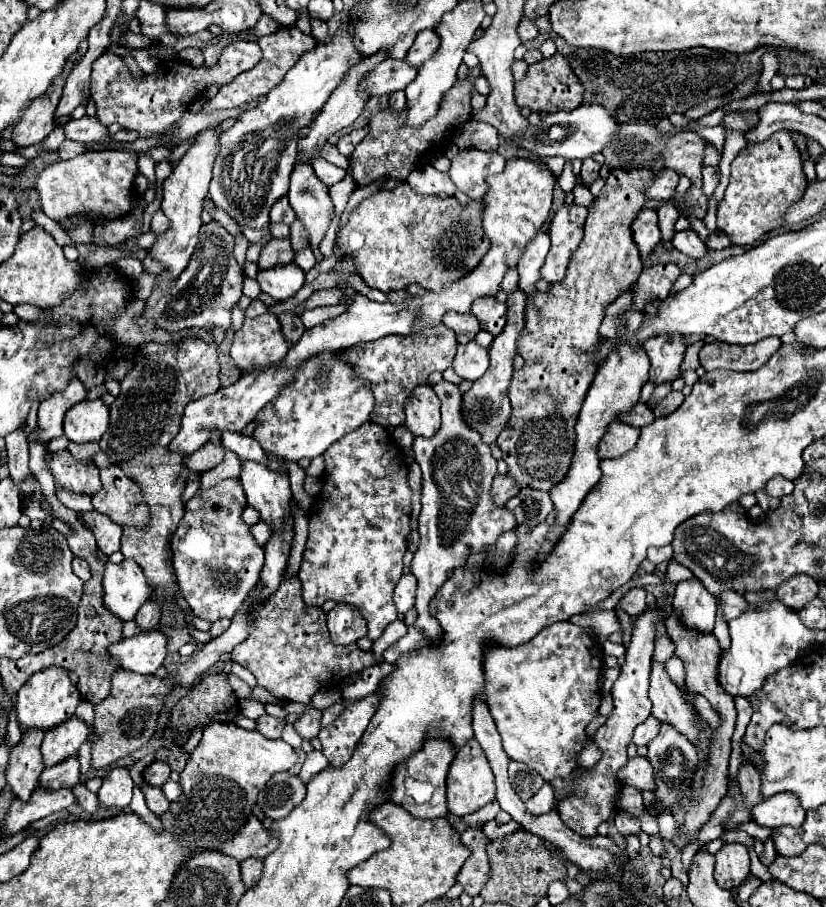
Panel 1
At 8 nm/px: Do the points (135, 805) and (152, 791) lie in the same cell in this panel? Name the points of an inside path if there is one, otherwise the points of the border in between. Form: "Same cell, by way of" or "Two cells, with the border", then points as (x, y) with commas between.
Two cells, with the border (141, 790), (144, 793), (144, 798), (146, 799), (146, 804), (148, 805), (148, 808), (154, 814), (156, 814), (156, 816), (159, 817)

